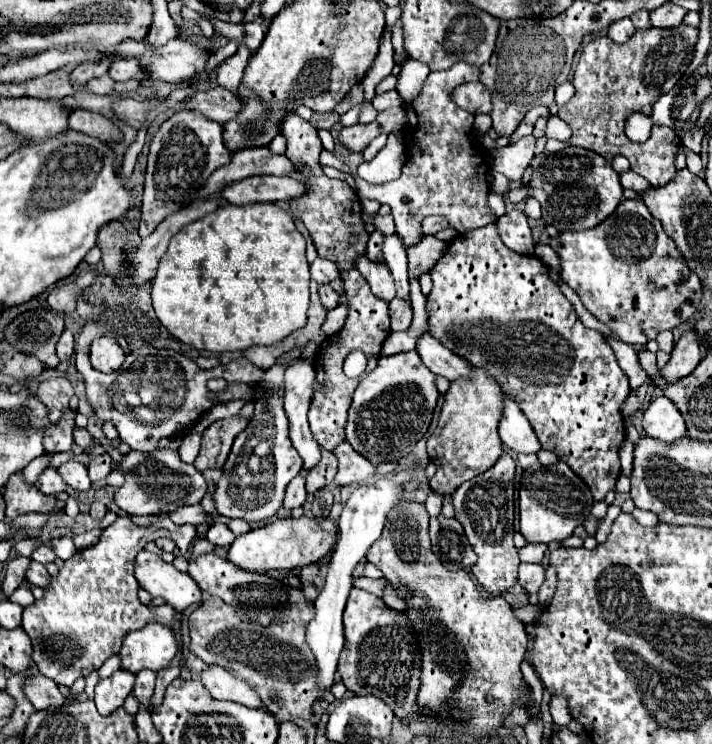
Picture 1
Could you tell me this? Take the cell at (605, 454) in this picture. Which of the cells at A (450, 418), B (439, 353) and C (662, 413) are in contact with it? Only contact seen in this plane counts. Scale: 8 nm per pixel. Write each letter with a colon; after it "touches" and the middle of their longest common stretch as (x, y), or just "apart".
A: touches (490, 374)
B: touches (448, 347)
C: apart

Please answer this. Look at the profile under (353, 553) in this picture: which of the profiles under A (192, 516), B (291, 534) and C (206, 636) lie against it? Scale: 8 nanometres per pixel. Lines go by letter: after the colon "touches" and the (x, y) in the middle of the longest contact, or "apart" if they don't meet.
A: apart
B: touches (336, 540)
C: touches (310, 648)

